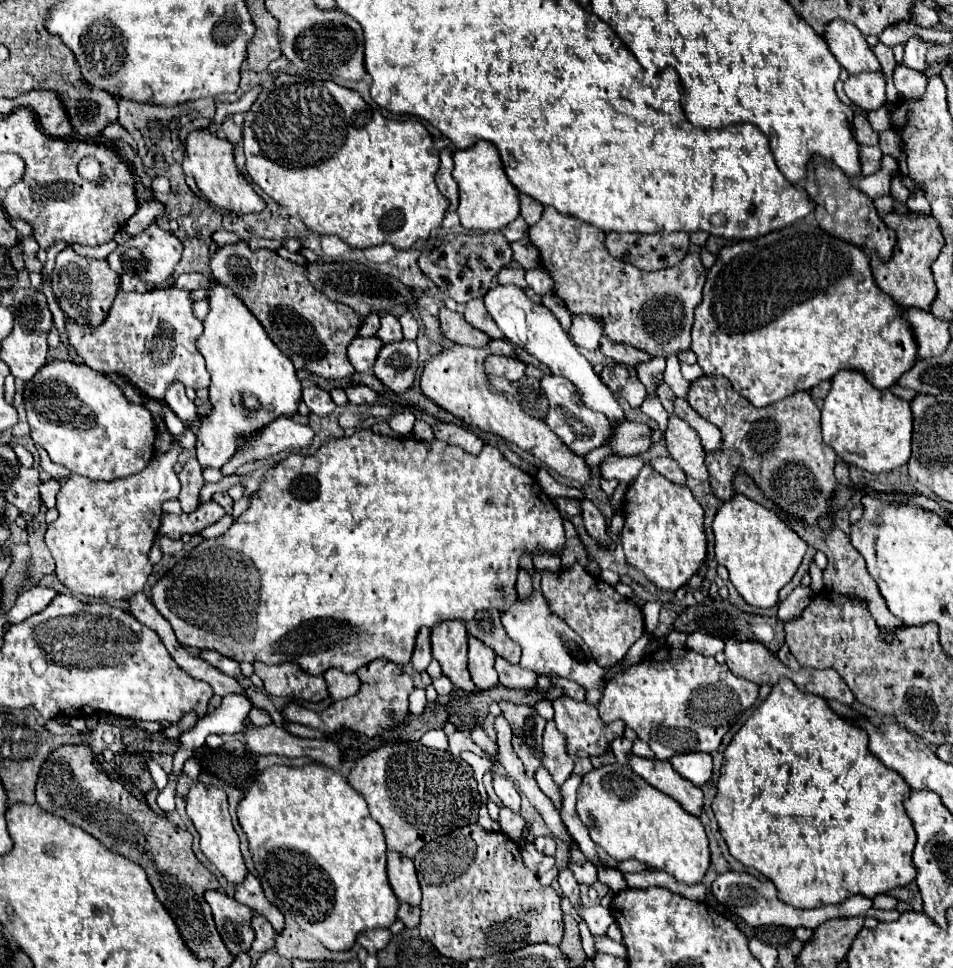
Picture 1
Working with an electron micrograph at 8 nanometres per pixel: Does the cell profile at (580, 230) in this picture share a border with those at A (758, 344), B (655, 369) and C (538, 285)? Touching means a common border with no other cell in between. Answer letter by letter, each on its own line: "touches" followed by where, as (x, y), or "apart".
A: touches (695, 308)
B: touches (659, 357)
C: touches (549, 275)

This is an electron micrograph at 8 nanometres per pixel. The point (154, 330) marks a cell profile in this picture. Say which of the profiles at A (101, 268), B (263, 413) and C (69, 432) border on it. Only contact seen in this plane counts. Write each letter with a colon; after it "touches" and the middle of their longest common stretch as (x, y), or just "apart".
A: touches (100, 323)
B: touches (197, 346)
C: touches (93, 368)

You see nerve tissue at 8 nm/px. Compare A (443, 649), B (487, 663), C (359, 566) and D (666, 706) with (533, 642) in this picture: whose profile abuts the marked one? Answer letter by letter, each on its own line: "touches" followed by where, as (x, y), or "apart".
A: apart
B: apart
C: touches (510, 604)
D: touches (602, 693)

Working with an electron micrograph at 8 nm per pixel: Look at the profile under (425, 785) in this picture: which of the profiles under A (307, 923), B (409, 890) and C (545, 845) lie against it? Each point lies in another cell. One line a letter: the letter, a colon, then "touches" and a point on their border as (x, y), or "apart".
A: touches (369, 811)
B: touches (400, 854)
C: apart

